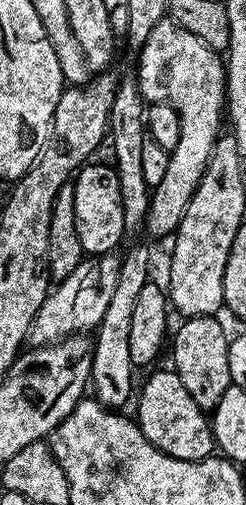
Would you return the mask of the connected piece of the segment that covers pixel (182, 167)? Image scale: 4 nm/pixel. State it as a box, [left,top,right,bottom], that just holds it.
[136,19,228,238]

